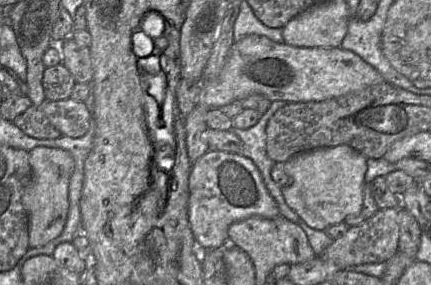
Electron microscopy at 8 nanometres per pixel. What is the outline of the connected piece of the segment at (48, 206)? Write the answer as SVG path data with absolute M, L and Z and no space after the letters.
M39 146L29 151L29 164L32 177L24 190L22 204L28 215L28 246L39 248L56 239L65 227L69 210L68 186L75 163L66 150Z

